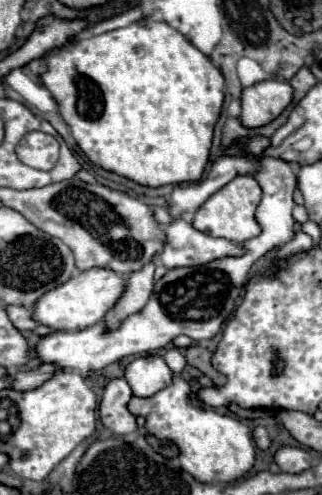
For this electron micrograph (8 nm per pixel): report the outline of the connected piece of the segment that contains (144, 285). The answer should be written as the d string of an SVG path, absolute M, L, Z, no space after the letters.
M157 257L151 259L151 263L147 263L147 267L141 267L139 271L131 271L131 275L127 275L127 285L125 285L125 291L123 291L121 299L105 315L105 323L111 329L117 327L131 313L137 313L137 311L143 309L143 305L147 303L147 299L153 291L155 263L157 263Z

